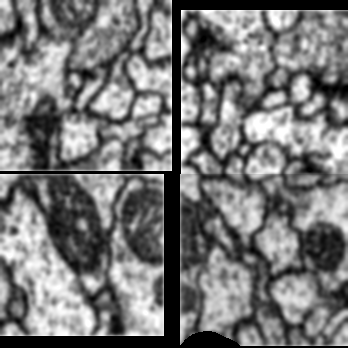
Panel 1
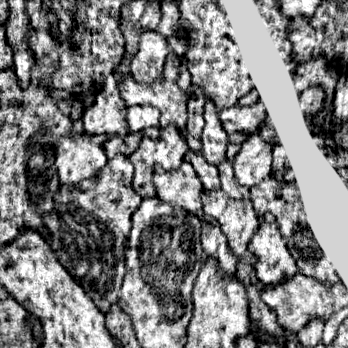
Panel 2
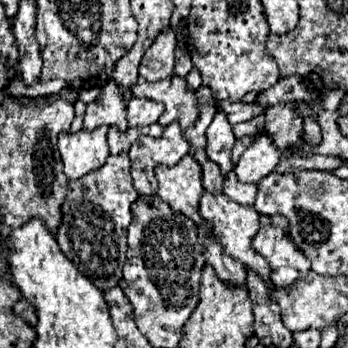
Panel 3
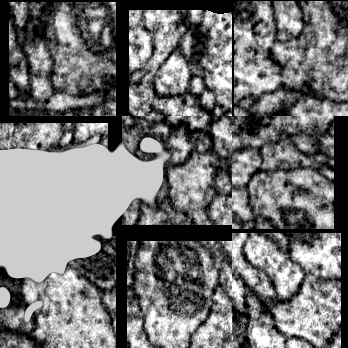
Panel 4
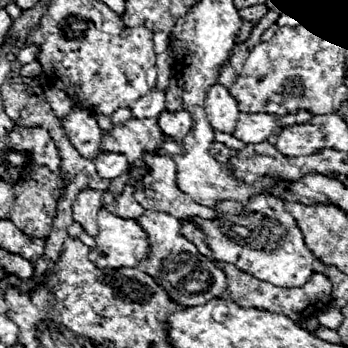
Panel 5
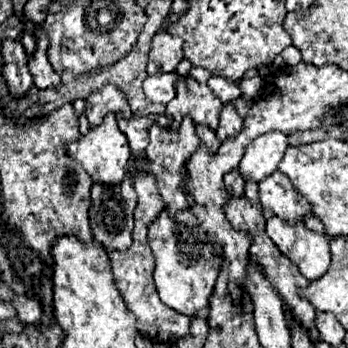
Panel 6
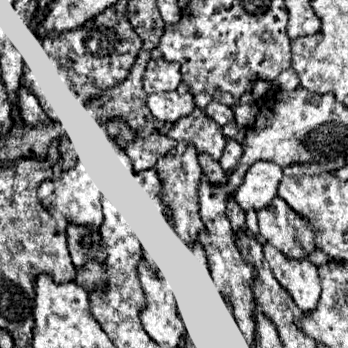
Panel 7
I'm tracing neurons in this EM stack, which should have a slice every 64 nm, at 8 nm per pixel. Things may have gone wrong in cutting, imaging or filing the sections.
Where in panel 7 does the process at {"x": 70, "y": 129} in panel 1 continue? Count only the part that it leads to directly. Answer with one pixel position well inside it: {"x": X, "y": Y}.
{"x": 77, "y": 194}

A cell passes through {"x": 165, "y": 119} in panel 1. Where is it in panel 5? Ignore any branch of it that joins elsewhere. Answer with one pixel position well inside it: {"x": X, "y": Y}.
{"x": 158, "y": 189}

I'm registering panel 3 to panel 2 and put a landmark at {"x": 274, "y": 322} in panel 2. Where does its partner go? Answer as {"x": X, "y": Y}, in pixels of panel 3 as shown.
{"x": 274, "y": 317}

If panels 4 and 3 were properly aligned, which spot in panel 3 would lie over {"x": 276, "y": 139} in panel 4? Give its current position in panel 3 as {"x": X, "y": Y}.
{"x": 290, "y": 139}

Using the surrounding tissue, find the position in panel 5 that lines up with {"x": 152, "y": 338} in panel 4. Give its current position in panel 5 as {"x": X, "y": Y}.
{"x": 285, "y": 287}

